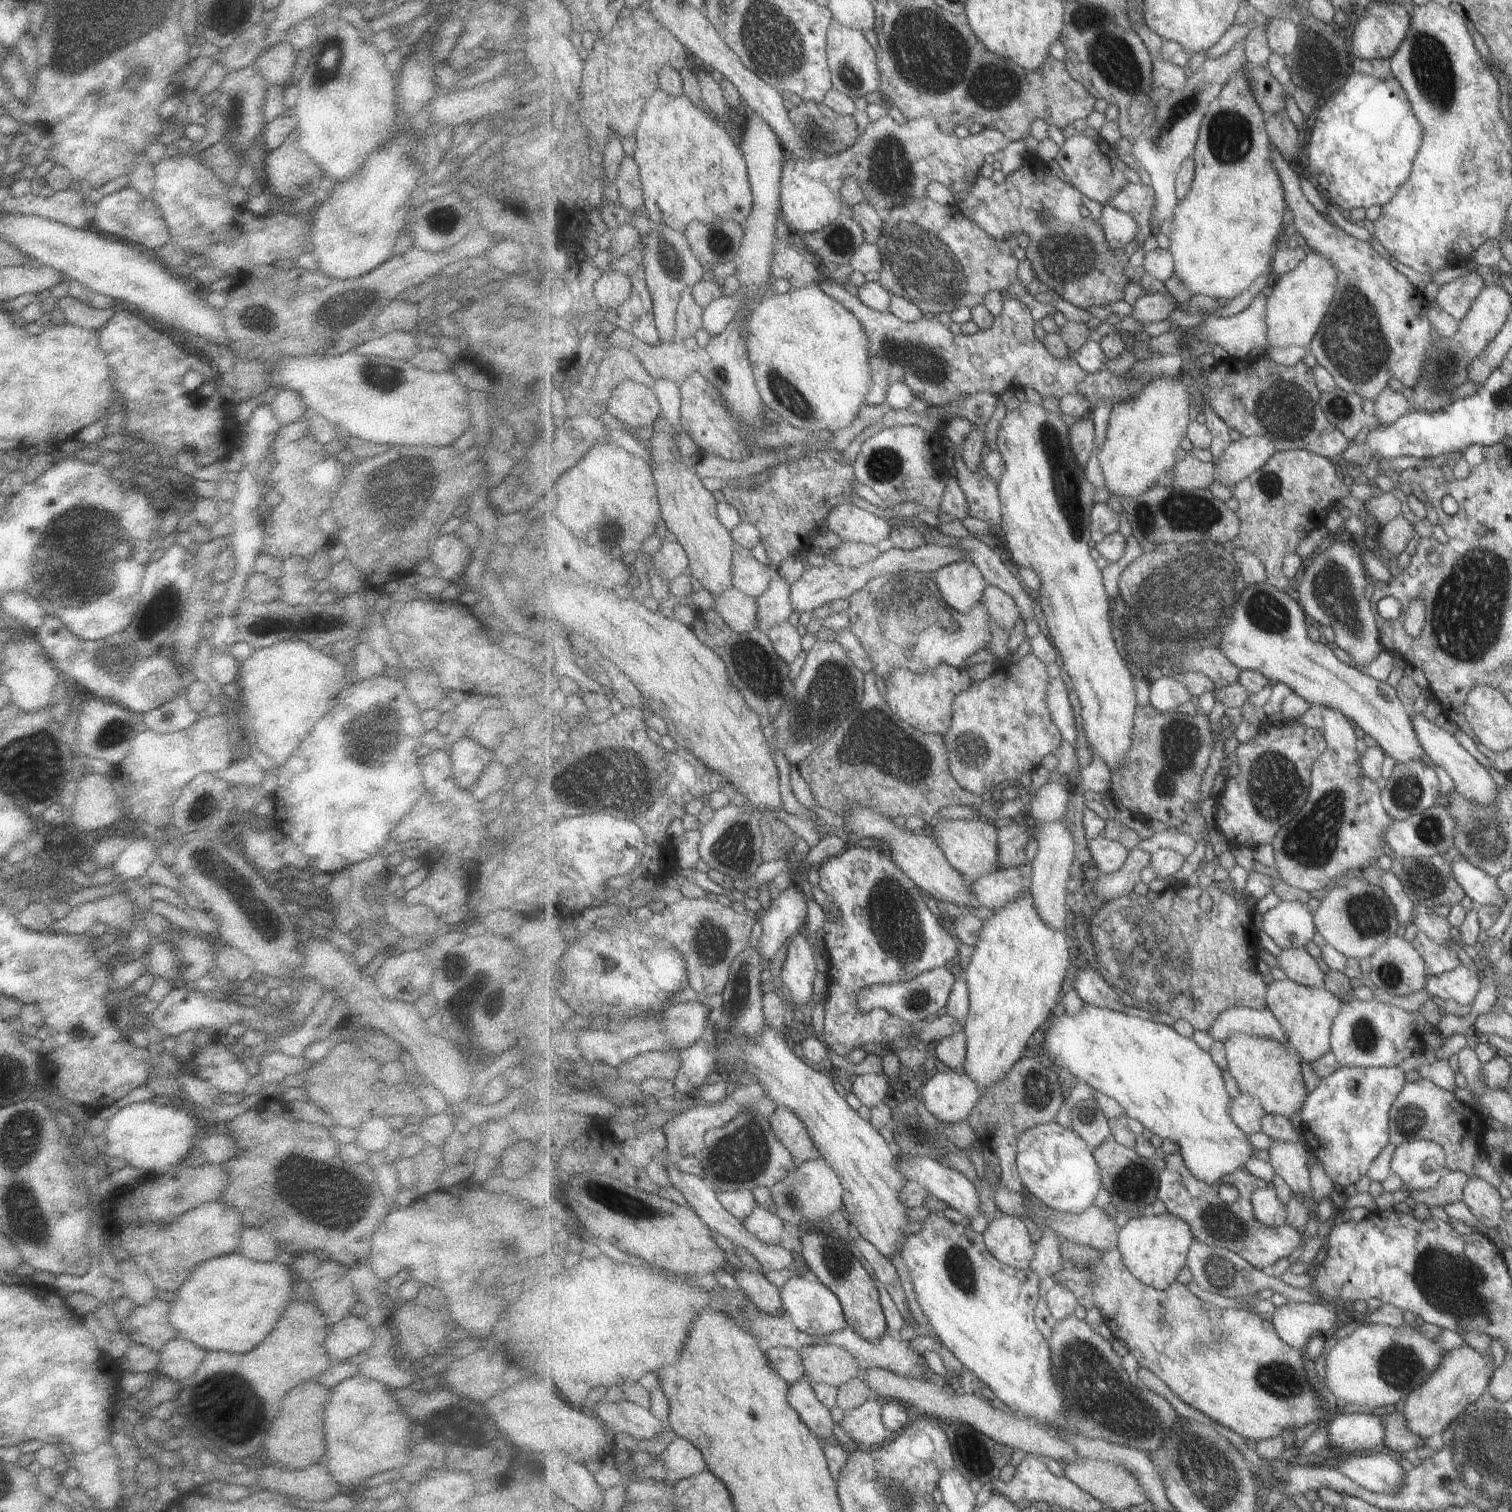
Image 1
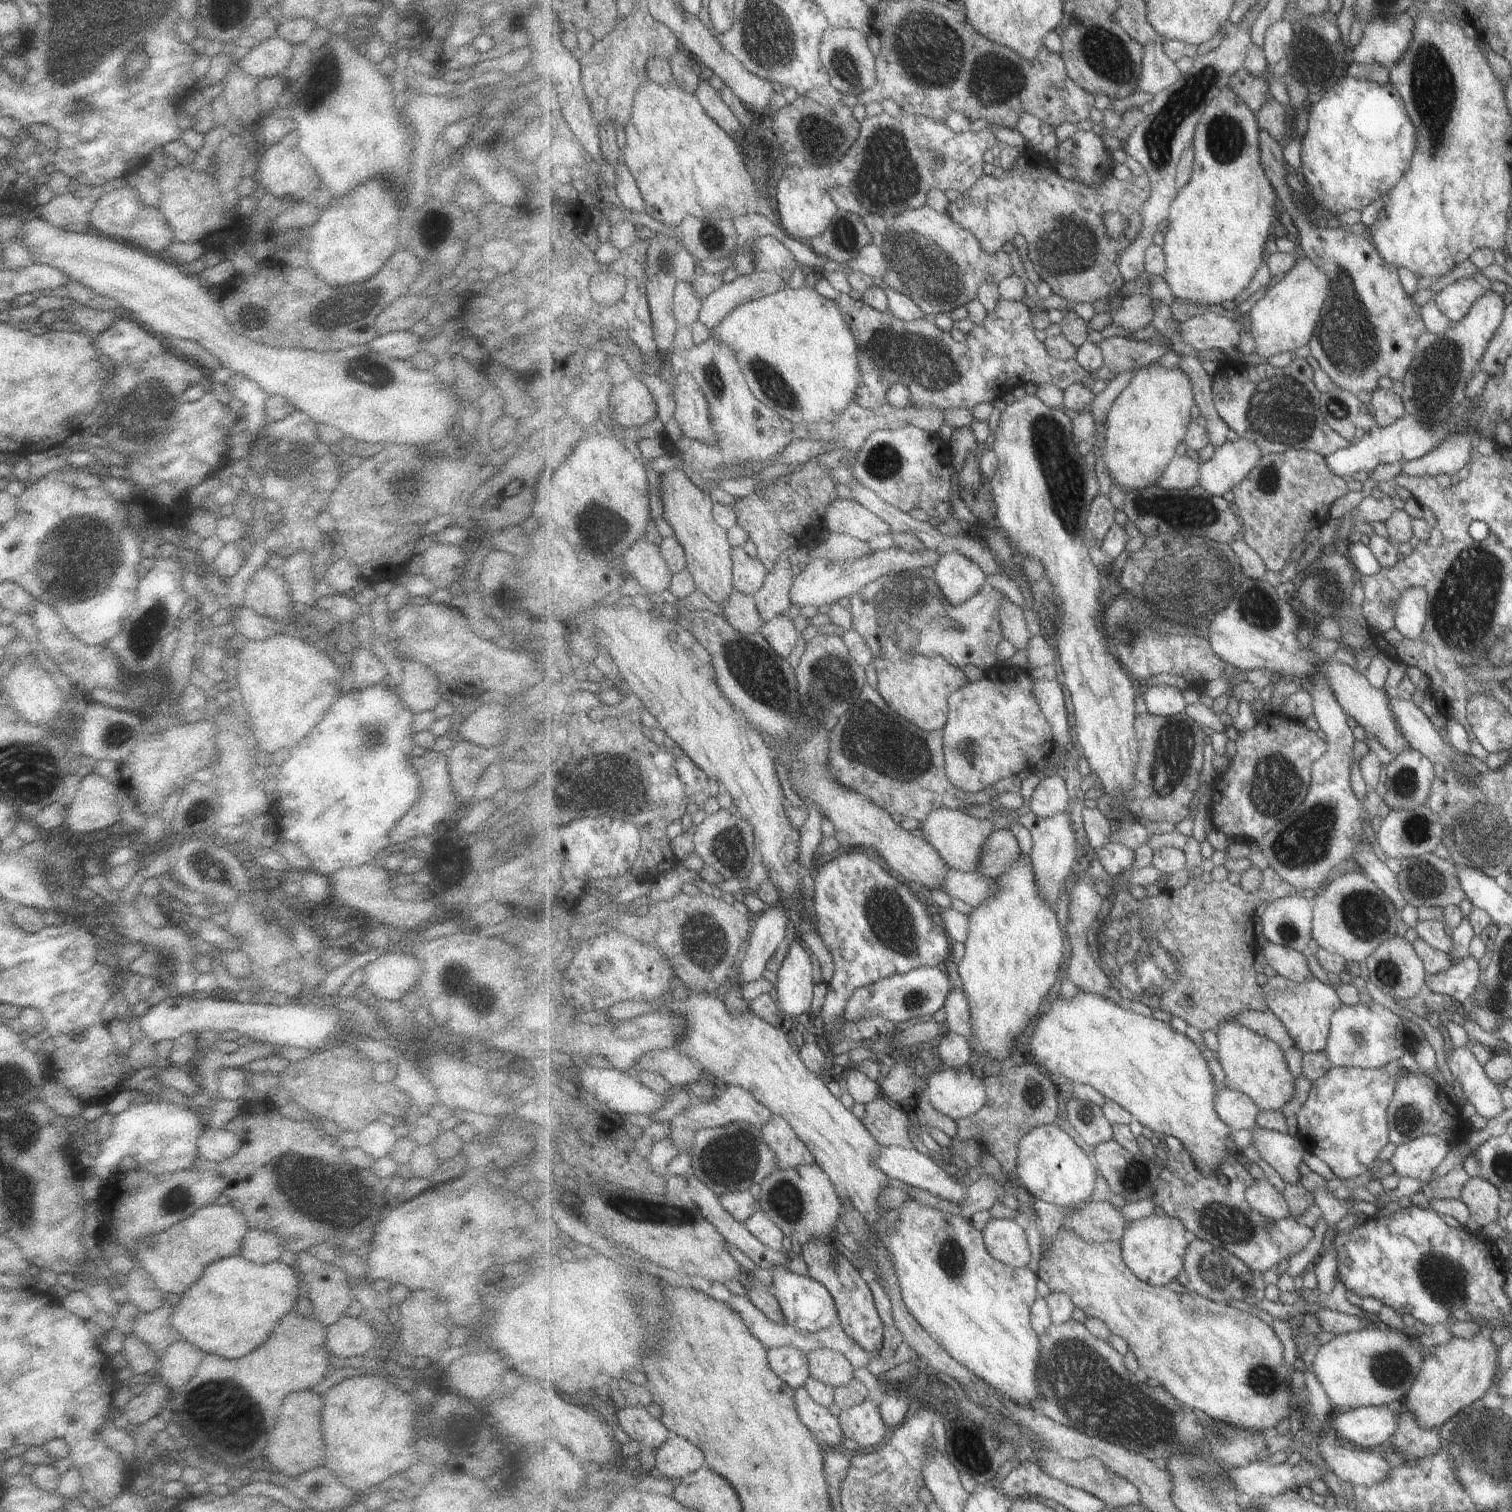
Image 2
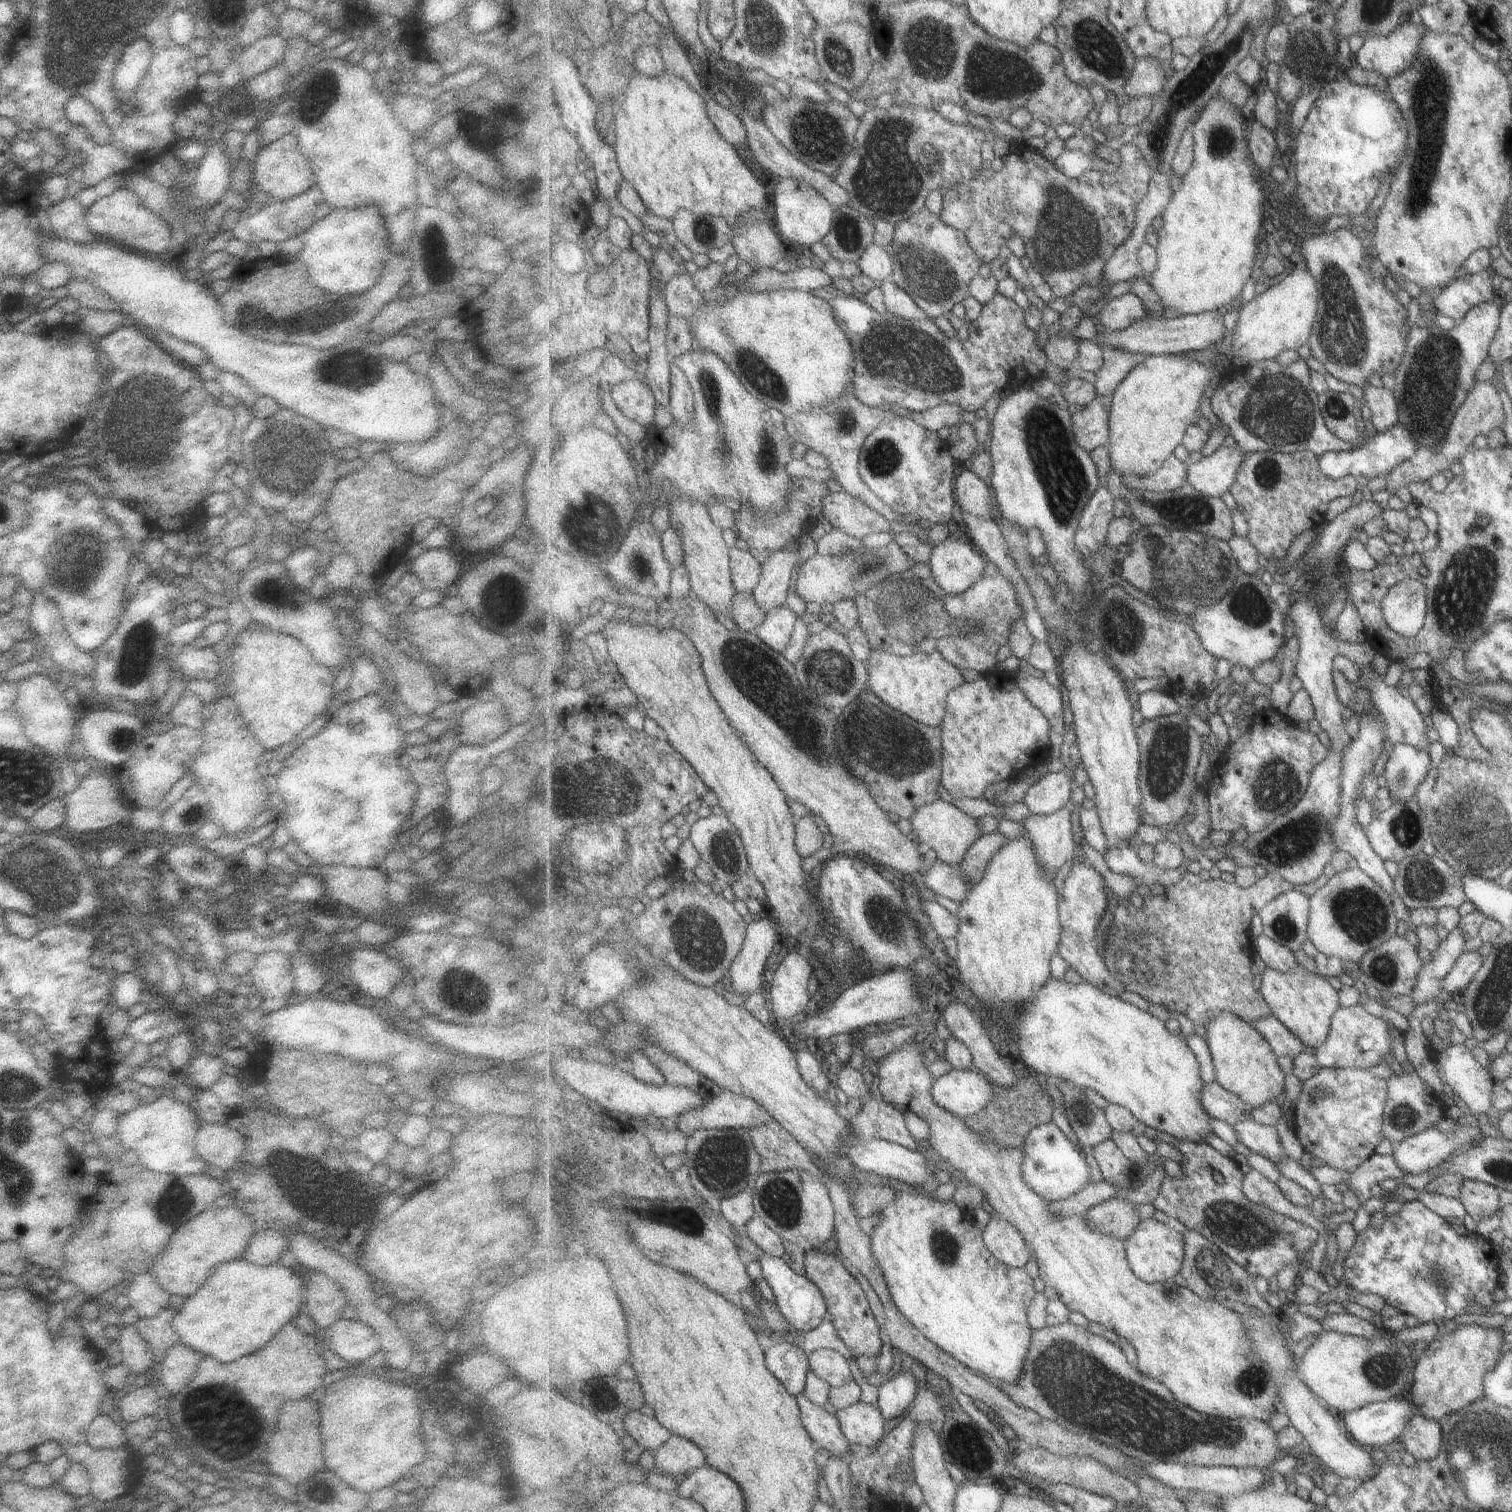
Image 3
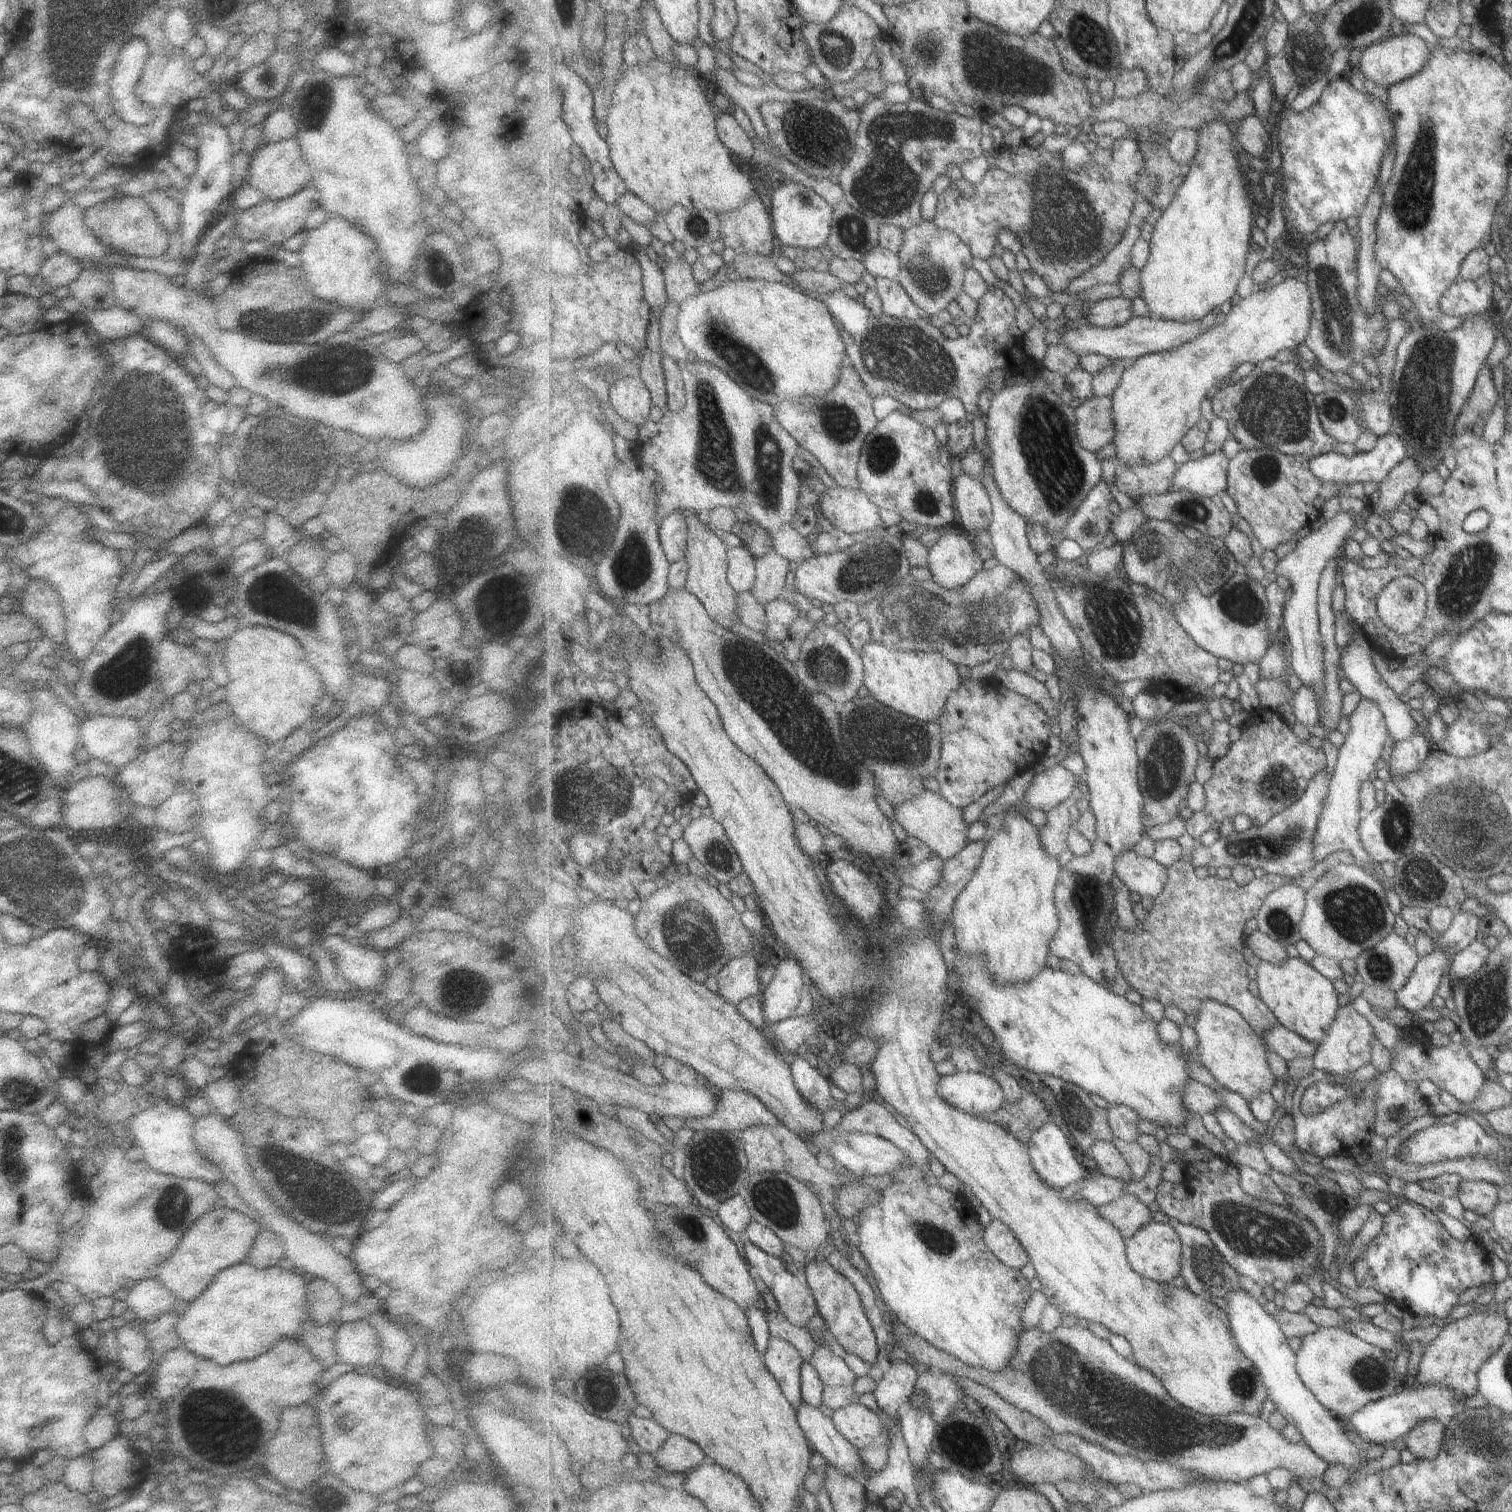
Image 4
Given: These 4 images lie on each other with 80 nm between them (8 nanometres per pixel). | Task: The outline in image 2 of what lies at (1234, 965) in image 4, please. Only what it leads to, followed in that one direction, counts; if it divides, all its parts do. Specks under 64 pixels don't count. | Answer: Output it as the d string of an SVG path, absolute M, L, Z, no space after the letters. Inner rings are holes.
M1355 859L1345 860L1345 863L1333 868L1320 888L1296 888L1282 880L1275 869L1267 867L1263 872L1261 886L1255 892L1245 890L1240 884L1232 884L1229 880L1205 883L1200 877L1192 877L1185 886L1164 889L1157 896L1146 896L1142 900L1135 900L1128 889L1119 890L1112 896L1112 909L1097 934L1100 952L1098 962L1125 999L1140 1001L1151 1010L1157 1008L1183 1018L1199 1032L1213 1032L1222 1021L1241 1016L1241 1012L1269 1010L1268 998L1264 988L1257 982L1257 970L1253 966L1255 950L1259 950L1258 938L1253 940L1253 916L1257 906L1262 903L1269 905L1289 894L1315 899L1333 879L1356 869Z

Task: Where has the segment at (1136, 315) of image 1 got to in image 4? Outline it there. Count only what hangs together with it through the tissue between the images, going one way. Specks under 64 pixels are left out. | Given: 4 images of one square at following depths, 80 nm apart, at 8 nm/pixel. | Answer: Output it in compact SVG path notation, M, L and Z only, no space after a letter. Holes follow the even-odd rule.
M1123 296L1106 298L1087 304L1087 321L1098 327L1118 327L1127 324L1134 316L1133 302Z

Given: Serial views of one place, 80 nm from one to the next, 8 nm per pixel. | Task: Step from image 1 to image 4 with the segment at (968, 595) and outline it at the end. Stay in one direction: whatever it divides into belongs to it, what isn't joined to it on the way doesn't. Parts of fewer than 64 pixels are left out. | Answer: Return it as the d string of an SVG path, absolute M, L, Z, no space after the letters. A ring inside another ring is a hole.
M957 528L944 530L943 536L930 548L928 568L931 580L956 589L965 586L983 571L983 558L974 549L972 538Z

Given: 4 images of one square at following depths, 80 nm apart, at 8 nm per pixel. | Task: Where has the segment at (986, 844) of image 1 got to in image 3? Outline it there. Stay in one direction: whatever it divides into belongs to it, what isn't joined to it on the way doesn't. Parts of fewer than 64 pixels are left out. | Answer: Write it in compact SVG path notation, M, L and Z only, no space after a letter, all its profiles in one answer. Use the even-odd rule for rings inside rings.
M942 799L920 807L915 815L909 818L914 837L925 848L931 848L941 862L950 865L960 865L964 862L969 848L983 835L979 832L979 819L967 816L949 802Z

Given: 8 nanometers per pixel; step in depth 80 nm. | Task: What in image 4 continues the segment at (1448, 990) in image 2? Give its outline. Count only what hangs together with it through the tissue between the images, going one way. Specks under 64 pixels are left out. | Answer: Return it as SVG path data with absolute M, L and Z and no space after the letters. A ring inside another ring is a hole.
M1474 939L1460 951L1457 951L1450 960L1448 968L1448 979L1454 984L1461 979L1467 978L1479 970L1486 962L1488 956L1487 948L1481 941Z

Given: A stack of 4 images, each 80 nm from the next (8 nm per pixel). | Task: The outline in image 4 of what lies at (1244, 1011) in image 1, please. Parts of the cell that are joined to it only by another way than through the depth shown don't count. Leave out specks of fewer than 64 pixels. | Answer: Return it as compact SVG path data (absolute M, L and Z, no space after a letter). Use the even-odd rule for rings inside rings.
M1281 1023L1272 1026L1264 1036L1270 1051L1288 1061L1294 1058L1312 1057L1319 1046L1319 1043L1307 1040L1303 1035L1289 1030Z

